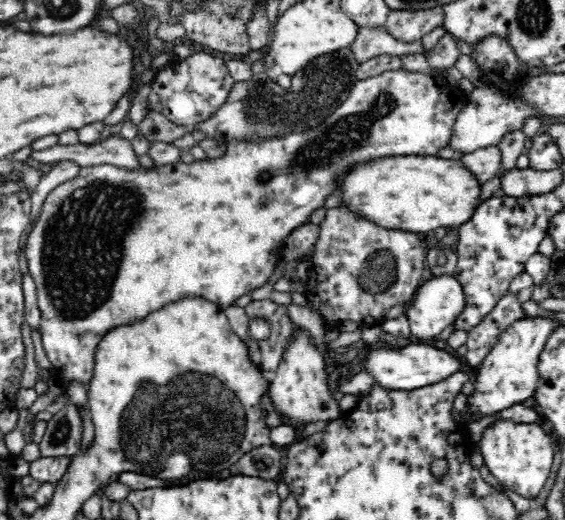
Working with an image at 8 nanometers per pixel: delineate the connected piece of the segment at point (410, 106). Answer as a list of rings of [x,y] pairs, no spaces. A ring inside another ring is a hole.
[[[406,70],[385,71],[381,75],[358,80],[352,84],[348,96],[331,115],[327,116],[317,128],[301,132],[287,132],[285,136],[273,136],[266,140],[230,139],[226,144],[226,151],[222,157],[206,160],[195,160],[185,163],[179,160],[165,166],[139,167],[139,169],[123,169],[113,165],[102,164],[92,167],[83,167],[77,177],[65,181],[55,187],[44,200],[39,217],[28,235],[25,255],[28,263],[28,273],[36,285],[36,296],[40,319],[38,331],[41,333],[43,348],[46,351],[51,365],[57,369],[56,379],[63,383],[78,381],[87,387],[91,381],[94,370],[94,353],[99,341],[107,331],[114,327],[130,324],[135,320],[147,319],[147,315],[163,309],[168,303],[186,297],[205,298],[218,306],[228,306],[235,303],[238,297],[250,294],[251,291],[263,287],[279,264],[277,251],[282,248],[287,235],[297,227],[309,222],[309,215],[323,207],[327,197],[331,197],[339,189],[339,179],[355,169],[359,163],[369,163],[379,157],[397,157],[407,155],[437,156],[437,153],[449,145],[453,135],[455,119],[467,102],[468,94],[455,85],[452,89],[443,83],[437,83],[433,76],[420,72]],[[323,169],[323,177],[309,177],[311,171]]]

